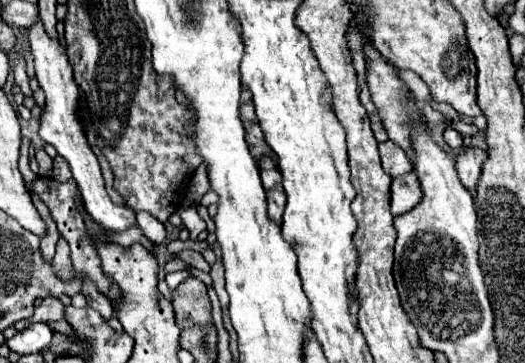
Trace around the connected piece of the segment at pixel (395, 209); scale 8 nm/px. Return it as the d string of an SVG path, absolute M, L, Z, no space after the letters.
M406 173L392 181L392 215L406 213L422 199L422 191L418 189L418 177L414 173Z

